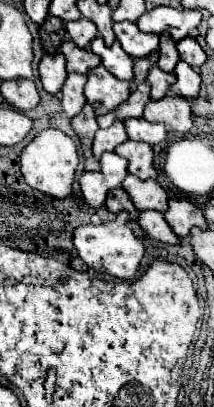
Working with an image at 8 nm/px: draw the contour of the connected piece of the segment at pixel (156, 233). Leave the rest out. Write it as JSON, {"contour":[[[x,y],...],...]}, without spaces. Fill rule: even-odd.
{"contour":[[[142,211],[138,217],[138,223],[144,229],[144,233],[156,241],[170,243],[170,245],[180,243],[180,237],[176,237],[176,233],[168,229],[168,223],[164,221],[164,215],[160,211]]]}

